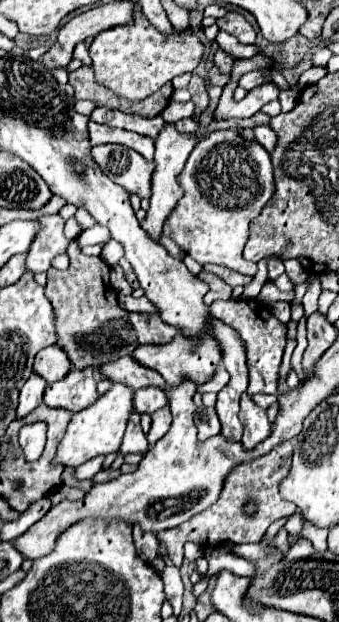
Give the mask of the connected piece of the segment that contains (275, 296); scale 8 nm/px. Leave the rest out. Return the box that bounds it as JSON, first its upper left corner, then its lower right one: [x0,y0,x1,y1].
[258,282,294,304]

